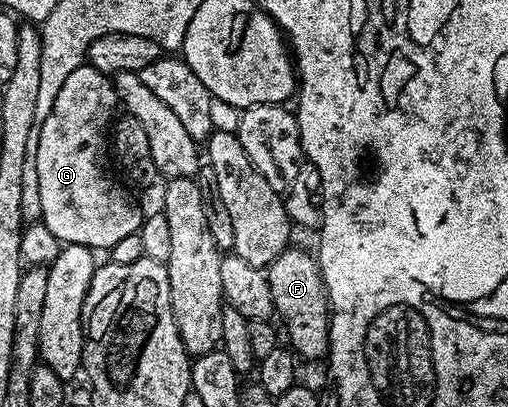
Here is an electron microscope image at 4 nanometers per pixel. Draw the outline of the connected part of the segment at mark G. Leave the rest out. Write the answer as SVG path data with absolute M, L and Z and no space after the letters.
M80 63L76 69L69 71L69 75L65 79L61 88L54 90L51 101L51 110L46 110L45 116L42 118L41 124L37 129L37 136L33 141L33 179L35 175L35 185L39 188L39 213L38 216L45 223L45 227L49 227L49 231L53 231L53 235L57 235L57 239L61 243L68 245L84 245L85 248L92 251L109 251L117 243L121 243L121 239L125 239L125 235L133 235L139 232L139 227L143 223L144 214L139 213L139 209L135 205L127 205L127 193L110 177L109 174L103 173L103 149L105 153L105 142L109 137L109 126L112 124L113 118L116 116L117 98L115 96L115 86L112 78L106 73L97 71L89 63Z

